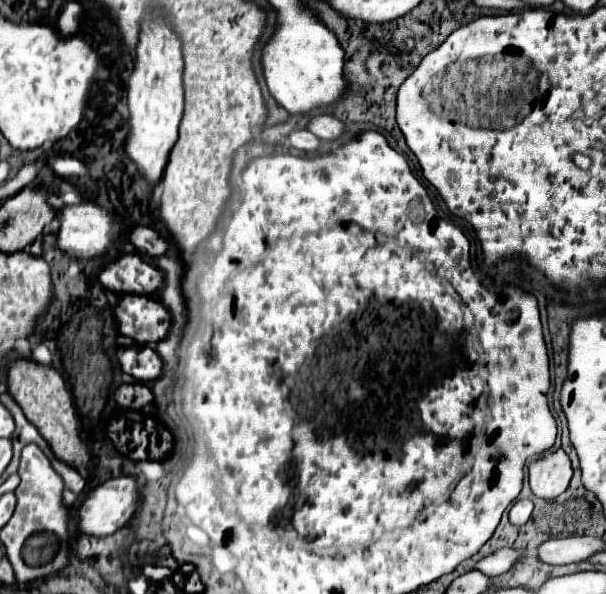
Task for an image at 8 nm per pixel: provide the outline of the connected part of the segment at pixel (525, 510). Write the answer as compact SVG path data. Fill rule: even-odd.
M518 500L512 508L510 508L510 522L516 526L522 526L530 520L532 516L532 500Z

